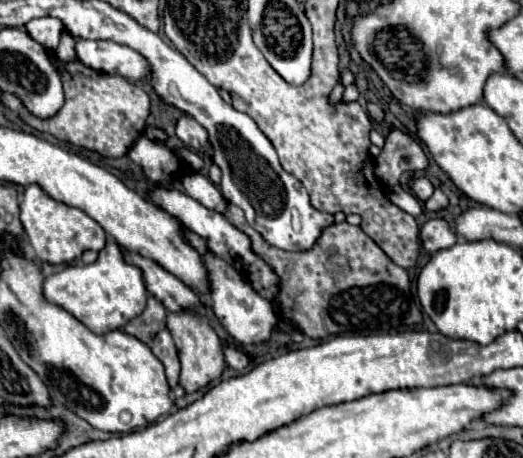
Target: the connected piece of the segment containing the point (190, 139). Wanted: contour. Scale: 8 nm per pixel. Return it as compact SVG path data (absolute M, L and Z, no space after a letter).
M184 114L178 118L176 136L184 142L186 148L192 148L196 152L204 152L208 148L208 132L192 116Z

